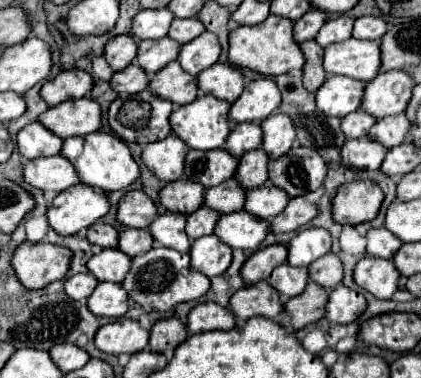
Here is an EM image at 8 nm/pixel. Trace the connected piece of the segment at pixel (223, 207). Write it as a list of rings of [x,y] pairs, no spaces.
[[[236,179],[224,181],[222,185],[208,189],[204,197],[204,205],[216,209],[218,213],[240,211],[244,207],[244,201],[246,201],[246,189],[242,189]]]

